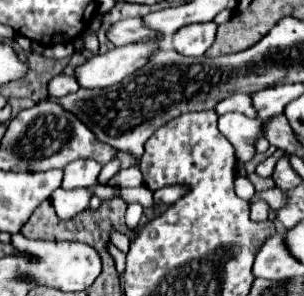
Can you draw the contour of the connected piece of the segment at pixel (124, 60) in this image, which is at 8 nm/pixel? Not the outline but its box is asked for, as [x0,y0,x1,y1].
[75,40,159,88]

